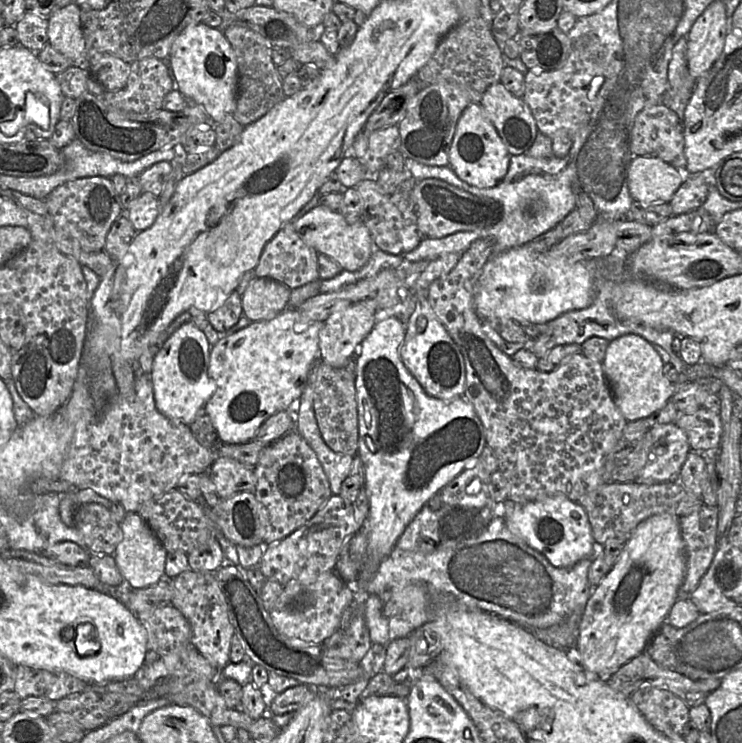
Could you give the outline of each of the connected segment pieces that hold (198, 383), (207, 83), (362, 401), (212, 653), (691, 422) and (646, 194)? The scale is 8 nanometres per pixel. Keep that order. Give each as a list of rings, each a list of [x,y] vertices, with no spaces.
[[[192,323],[176,329],[155,353],[151,380],[155,405],[168,418],[190,425],[200,409],[216,390],[215,381],[208,374],[210,344],[205,333]]]
[[[204,23],[186,27],[175,39],[169,60],[180,93],[202,106],[214,122],[221,122],[228,114],[234,113],[238,90],[237,59],[222,30],[207,26]]]
[[[391,316],[386,319],[383,319],[374,326],[373,330],[365,337],[361,343],[361,353],[357,359],[357,368],[356,368],[356,397],[357,397],[357,410],[358,410],[358,428],[359,428],[359,445],[358,445],[358,455],[360,456],[364,471],[365,471],[365,489],[369,501],[369,511],[368,511],[368,520],[365,520],[364,524],[364,534],[367,539],[366,547],[366,563],[363,565],[362,570],[359,572],[358,579],[353,585],[354,587],[354,605],[355,613],[351,619],[350,625],[346,630],[344,630],[343,641],[337,646],[340,649],[340,652],[343,656],[360,662],[367,652],[371,649],[372,643],[368,627],[365,622],[364,617],[364,605],[370,596],[366,592],[366,587],[371,581],[375,573],[377,572],[381,562],[389,556],[392,550],[396,547],[397,542],[400,536],[405,531],[409,523],[415,518],[417,513],[427,505],[431,497],[438,494],[440,490],[445,487],[449,482],[451,482],[455,477],[457,477],[463,470],[469,468],[473,463],[475,463],[486,446],[485,431],[479,416],[474,410],[473,406],[463,397],[457,397],[455,399],[444,401],[438,398],[434,398],[428,395],[410,371],[404,365],[401,356],[400,348],[404,342],[406,333],[405,325],[396,317]]]
[[[188,569],[171,579],[174,594],[170,604],[177,608],[190,623],[193,646],[212,667],[220,672],[232,663],[230,650],[235,628],[229,619],[225,597],[213,573]]]
[[[701,407],[689,415],[680,413],[674,424],[687,434],[692,451],[711,453],[718,450],[722,435],[719,413]]]
[[[655,156],[633,157],[628,169],[632,198],[645,203],[670,203],[687,178],[675,166]]]

